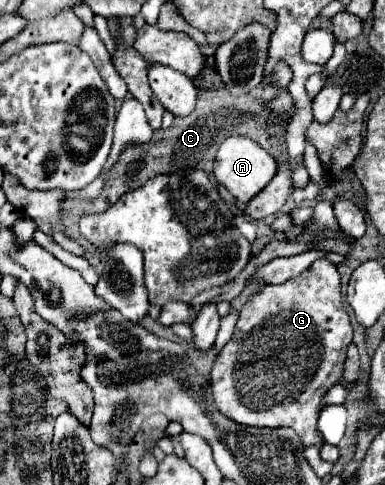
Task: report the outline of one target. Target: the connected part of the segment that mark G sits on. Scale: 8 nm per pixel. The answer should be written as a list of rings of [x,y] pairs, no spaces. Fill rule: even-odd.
[[[315,260],[297,278],[283,284],[265,284],[259,292],[251,294],[243,306],[231,340],[215,356],[211,368],[211,386],[215,406],[227,418],[245,426],[293,428],[305,448],[323,446],[323,434],[317,428],[321,402],[327,390],[343,378],[347,346],[353,340],[353,326],[349,314],[341,304],[341,280],[333,262]]]

